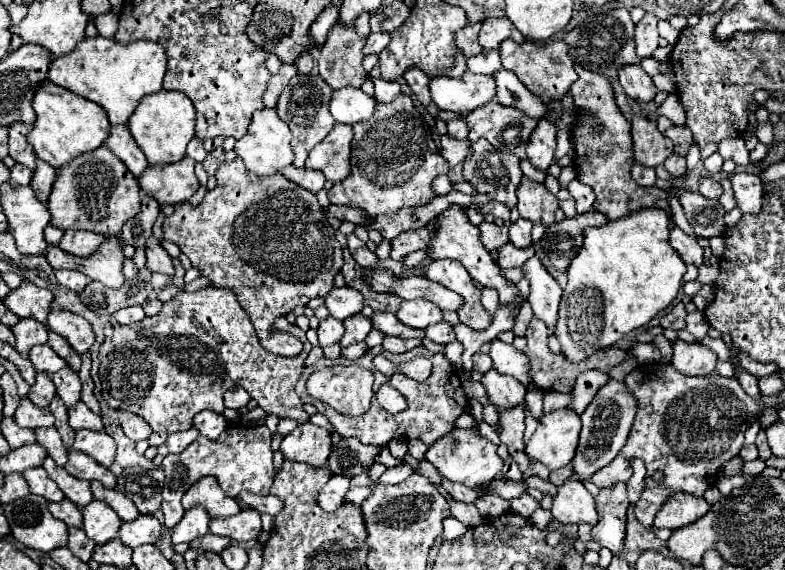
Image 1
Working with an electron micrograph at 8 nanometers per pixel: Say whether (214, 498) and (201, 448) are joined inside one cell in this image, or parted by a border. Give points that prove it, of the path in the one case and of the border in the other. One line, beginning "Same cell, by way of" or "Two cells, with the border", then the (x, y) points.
Two cells, with the border (185, 510), (181, 504), (184, 493), (196, 481), (205, 476), (217, 477), (224, 493), (236, 498)

